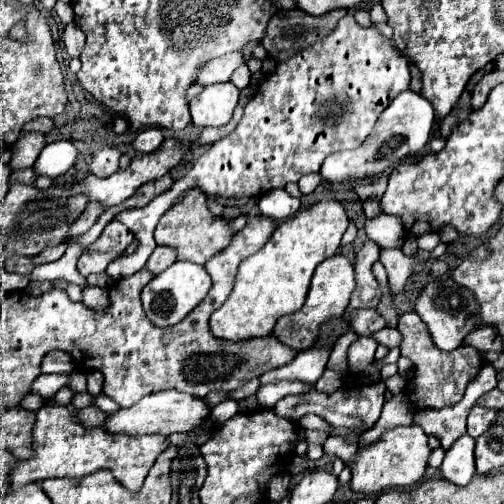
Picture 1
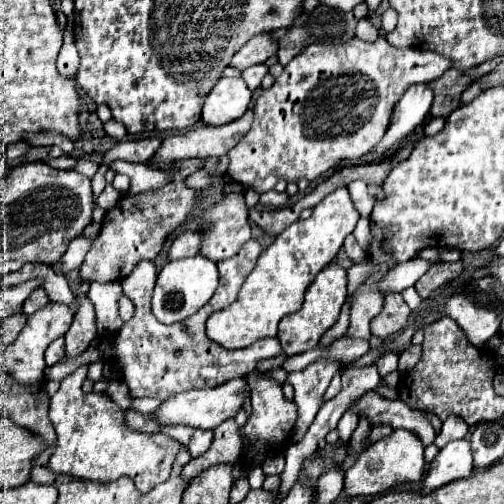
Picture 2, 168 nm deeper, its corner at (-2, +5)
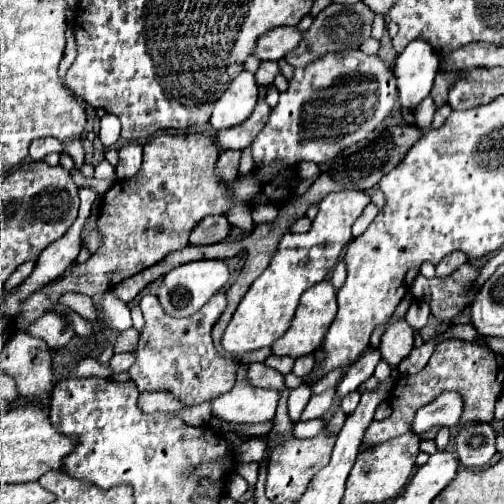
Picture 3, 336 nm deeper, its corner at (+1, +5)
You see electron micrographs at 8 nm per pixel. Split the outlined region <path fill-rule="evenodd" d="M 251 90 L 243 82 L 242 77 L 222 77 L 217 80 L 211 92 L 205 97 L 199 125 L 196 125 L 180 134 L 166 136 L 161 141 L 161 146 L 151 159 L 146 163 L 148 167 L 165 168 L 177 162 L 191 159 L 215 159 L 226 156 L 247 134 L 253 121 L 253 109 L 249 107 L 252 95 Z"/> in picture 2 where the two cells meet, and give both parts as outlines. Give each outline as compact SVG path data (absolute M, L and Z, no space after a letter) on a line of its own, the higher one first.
M222 77L205 97L200 123L225 125L245 114L252 95L242 77Z
M251 107L247 108L245 114L240 116L239 119L235 119L232 123L226 123L225 125L210 126L199 123L186 131L182 131L180 134L172 134L166 136L161 141L161 146L151 159L146 163L148 167L152 168L165 168L165 166L173 165L177 162L183 162L191 159L209 159L215 157L215 159L226 156L226 153L231 150L235 144L238 143L247 134L253 121L254 113Z

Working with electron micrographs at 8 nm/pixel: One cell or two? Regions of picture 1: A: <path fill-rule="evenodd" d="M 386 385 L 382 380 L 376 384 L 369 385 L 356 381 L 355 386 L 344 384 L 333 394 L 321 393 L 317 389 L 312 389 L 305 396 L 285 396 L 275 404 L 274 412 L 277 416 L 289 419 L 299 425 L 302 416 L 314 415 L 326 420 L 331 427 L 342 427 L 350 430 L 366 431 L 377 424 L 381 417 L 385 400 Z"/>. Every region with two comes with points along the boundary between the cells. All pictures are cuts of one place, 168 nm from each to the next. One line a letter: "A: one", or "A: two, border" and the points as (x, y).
A: one

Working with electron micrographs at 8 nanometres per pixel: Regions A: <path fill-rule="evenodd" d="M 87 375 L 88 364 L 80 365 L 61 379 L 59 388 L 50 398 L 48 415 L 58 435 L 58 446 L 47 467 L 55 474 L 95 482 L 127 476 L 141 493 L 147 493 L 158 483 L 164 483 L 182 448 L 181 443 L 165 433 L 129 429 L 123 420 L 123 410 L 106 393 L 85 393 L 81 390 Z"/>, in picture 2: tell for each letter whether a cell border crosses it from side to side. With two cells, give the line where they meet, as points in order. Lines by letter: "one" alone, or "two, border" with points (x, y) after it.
A: one

